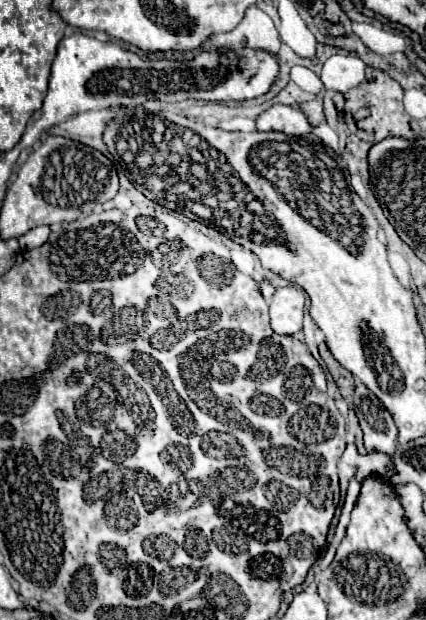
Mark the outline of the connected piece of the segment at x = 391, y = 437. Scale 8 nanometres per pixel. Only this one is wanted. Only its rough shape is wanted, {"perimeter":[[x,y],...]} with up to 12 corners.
{"perimeter":[[365,385],[353,403],[365,449],[393,453],[397,427],[391,413]]}

